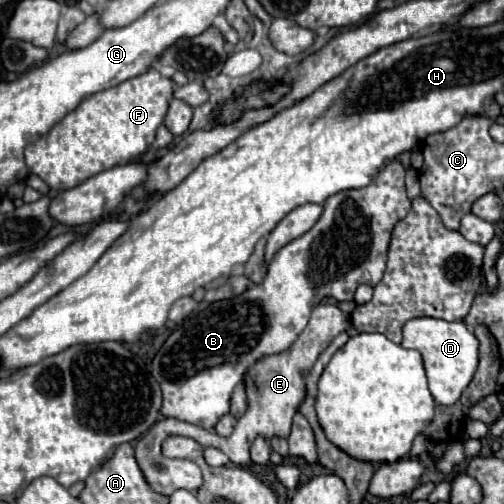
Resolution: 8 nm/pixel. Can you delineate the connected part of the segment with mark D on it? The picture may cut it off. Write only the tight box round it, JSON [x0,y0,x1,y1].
[400,317,478,405]

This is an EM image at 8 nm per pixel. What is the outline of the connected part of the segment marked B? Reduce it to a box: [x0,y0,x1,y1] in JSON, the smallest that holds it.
[152,161,410,429]

